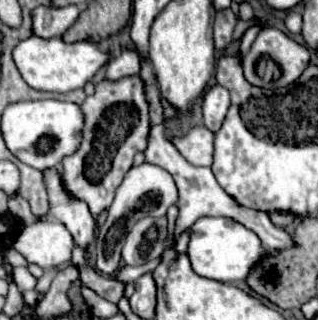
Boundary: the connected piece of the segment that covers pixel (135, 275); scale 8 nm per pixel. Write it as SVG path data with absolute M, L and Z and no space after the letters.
M150 260L148 264L142 264L142 266L122 266L118 272L116 272L116 280L118 282L134 282L134 280L138 280L142 274L146 274L146 272L152 272L152 268L156 268L156 264L158 264L160 260Z

